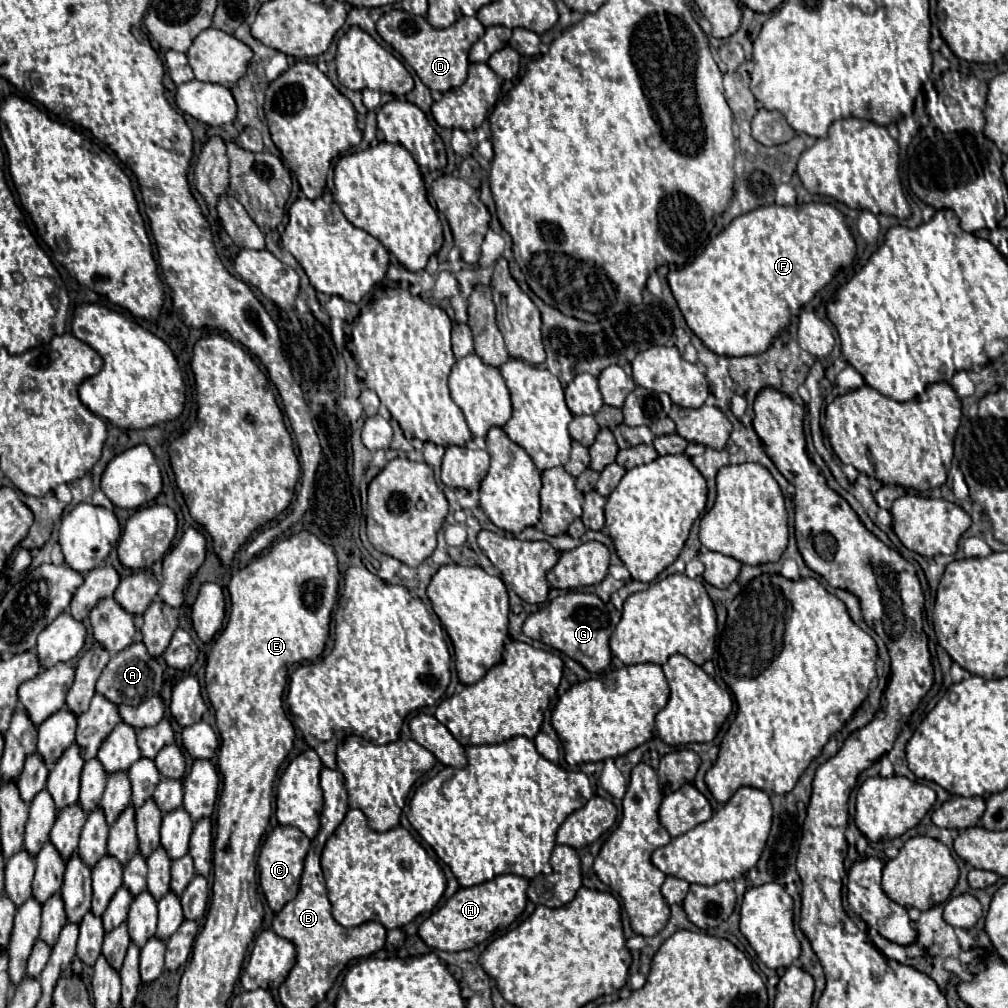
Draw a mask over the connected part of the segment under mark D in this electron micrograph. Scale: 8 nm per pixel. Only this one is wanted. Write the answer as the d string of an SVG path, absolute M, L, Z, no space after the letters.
M391 10L377 20L377 32L403 56L429 90L447 92L449 88L465 82L469 50L485 34L485 27L477 18L459 18L449 28L433 28L423 16L415 16L405 10Z

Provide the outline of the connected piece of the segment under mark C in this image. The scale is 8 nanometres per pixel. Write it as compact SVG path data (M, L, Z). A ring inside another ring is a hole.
M277 826L273 832L269 832L261 852L259 852L259 882L263 888L263 894L267 898L269 908L277 914L289 900L297 896L299 882L301 882L301 872L303 872L303 862L309 850L309 838L293 828L293 826Z

